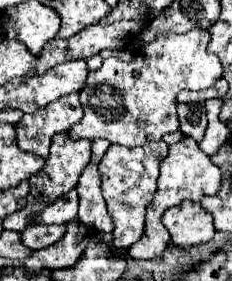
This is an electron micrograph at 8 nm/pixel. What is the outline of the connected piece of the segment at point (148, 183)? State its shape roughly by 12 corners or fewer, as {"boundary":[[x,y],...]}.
{"boundary":[[164,140],[112,144],[98,172],[114,248],[144,232]]}

